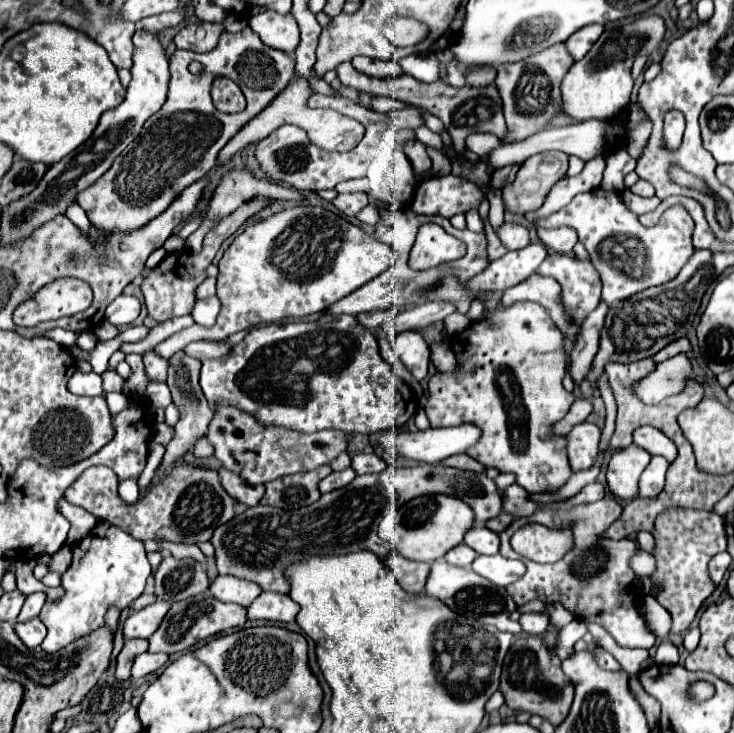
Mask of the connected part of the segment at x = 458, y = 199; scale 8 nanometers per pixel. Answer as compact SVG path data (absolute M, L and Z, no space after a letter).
M447 174L421 180L419 186L415 186L409 208L419 214L441 214L451 218L477 210L481 200L483 192L473 182Z

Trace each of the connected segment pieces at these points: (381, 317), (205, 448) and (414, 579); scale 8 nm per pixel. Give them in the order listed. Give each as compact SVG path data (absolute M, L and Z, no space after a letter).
M389 308L389 310L383 310L383 312L377 310L377 312L365 312L365 314L359 314L357 320L359 320L361 324L365 324L365 328L375 330L375 328L379 328L381 324L393 320L397 314L399 314L397 308Z
M207 436L199 438L199 440L195 442L195 458L199 458L199 460L205 460L205 458L209 458L211 454L213 454L213 446L209 446L209 442L207 442Z
M395 550L389 552L387 566L393 570L393 574L399 580L399 584L403 586L403 590L407 590L411 594L419 594L423 590L427 576L429 576L429 570L431 570L429 564L407 560L401 554L397 554Z

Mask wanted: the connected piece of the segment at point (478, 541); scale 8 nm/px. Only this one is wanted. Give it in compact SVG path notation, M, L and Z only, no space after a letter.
M473 526L465 532L465 544L471 546L477 554L497 554L499 536L487 526Z

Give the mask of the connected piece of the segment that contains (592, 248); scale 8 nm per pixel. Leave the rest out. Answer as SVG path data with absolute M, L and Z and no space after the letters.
M597 188L593 192L577 194L565 208L535 222L535 226L543 228L557 228L561 224L573 226L577 230L579 240L583 242L591 262L601 274L601 300L607 306L617 300L625 300L645 288L671 282L693 254L691 234L695 224L681 204L675 204L665 210L663 220L647 228L637 220L631 210L625 208L617 192L605 192L603 188Z

